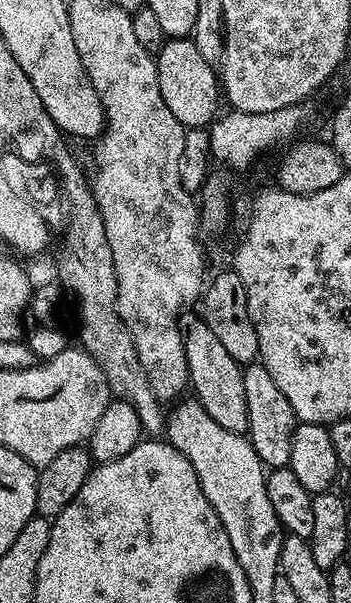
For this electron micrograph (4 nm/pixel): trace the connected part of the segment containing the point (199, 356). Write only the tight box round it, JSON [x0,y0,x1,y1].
[180,312,248,435]

